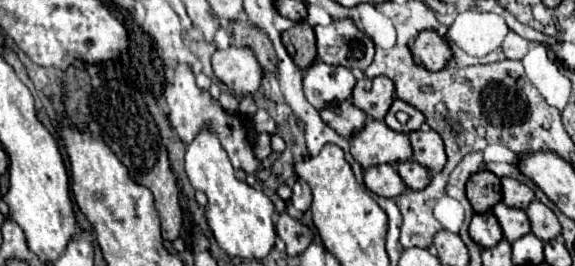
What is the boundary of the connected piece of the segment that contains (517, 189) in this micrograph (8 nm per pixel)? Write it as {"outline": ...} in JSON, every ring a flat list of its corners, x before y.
{"outline":[[502,178,502,202,506,206,526,210,532,200,534,200,534,192,526,184,514,178]]}

